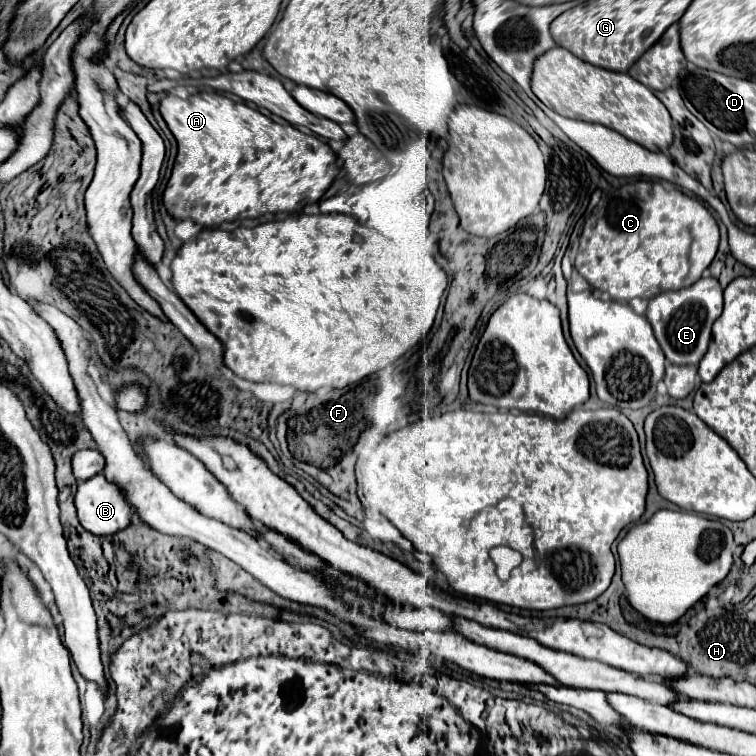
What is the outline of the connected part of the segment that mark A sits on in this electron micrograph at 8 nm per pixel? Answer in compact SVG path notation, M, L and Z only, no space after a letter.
M195 93L187 99L167 95L161 101L161 115L179 147L171 179L163 193L163 203L175 219L189 217L203 227L211 227L265 213L297 213L305 205L319 201L337 175L335 153L325 141L305 135L293 125L277 123L247 103L231 101L221 93Z

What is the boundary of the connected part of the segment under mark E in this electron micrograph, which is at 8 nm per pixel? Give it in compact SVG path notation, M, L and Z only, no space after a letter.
M701 277L691 287L667 291L649 301L645 317L649 319L655 337L665 357L675 365L699 365L711 339L711 325L723 311L723 289L715 277Z

